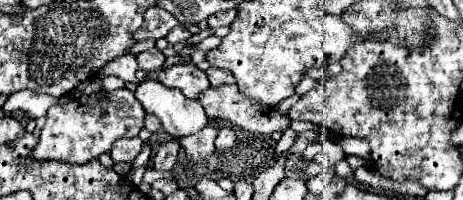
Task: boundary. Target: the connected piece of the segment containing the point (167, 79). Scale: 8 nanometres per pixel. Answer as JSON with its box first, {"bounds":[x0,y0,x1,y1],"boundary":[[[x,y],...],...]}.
{"bounds":[159,61,211,99],"boundary":[[[191,61],[165,67],[159,73],[159,81],[167,87],[179,87],[183,91],[183,95],[189,99],[197,99],[199,93],[203,93],[205,89],[211,87],[205,71],[201,71]]]}

